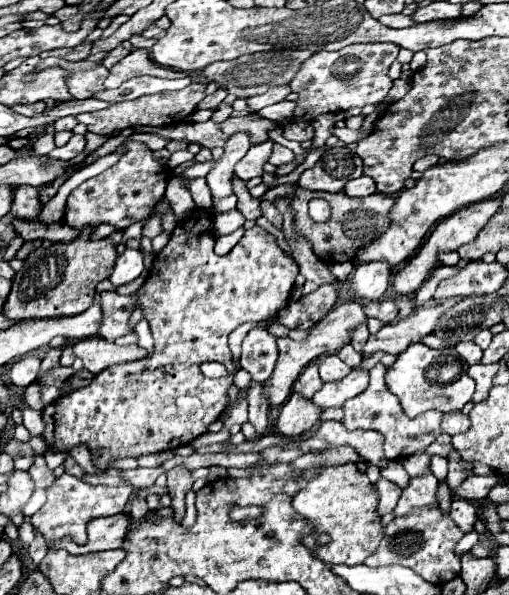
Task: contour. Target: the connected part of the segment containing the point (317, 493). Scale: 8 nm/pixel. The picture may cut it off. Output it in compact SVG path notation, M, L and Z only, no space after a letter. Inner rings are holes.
M354 462L328 466L314 464L300 472L306 486L294 494L292 508L302 514L310 524L312 532L302 538L302 544L326 564L362 564L376 548L382 538L380 516L376 514L376 490L368 476L358 472ZM320 536L330 536L328 544L318 544Z

